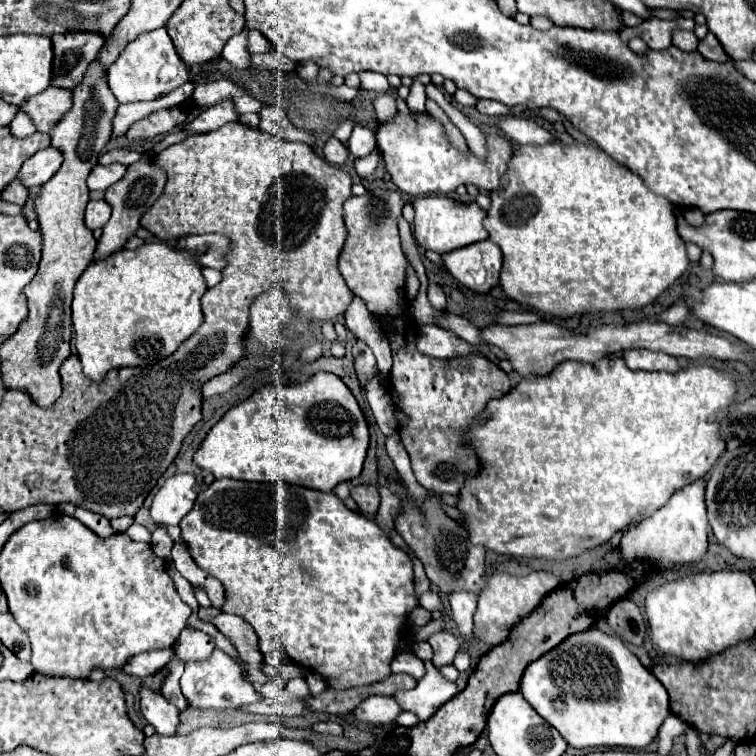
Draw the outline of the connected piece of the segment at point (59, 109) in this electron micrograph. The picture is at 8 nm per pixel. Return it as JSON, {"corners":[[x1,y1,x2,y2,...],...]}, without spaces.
{"corners":[[50,86,44,92,24,100,18,110,30,116,38,132,50,132,58,124,60,116,68,112,68,106,72,106,72,92]]}

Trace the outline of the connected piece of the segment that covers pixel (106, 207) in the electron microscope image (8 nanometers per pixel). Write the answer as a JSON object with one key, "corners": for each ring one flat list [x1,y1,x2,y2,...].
{"corners":[[90,200,86,206,86,226,90,230,102,228,110,218,110,204,106,204,106,200]]}

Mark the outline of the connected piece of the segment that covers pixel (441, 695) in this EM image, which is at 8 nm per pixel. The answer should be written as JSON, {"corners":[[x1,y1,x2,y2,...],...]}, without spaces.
{"corners":[[431,661,425,663,425,669,426,674,418,680,412,690,394,692,398,706,402,710,414,712,420,720,428,720,442,704,446,704,460,692,454,682,448,682,440,676]]}

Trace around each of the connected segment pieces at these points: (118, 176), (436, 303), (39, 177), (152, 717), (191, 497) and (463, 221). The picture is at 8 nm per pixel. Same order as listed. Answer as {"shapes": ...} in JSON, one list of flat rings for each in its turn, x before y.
{"shapes":[[[96,164,94,170,90,172,88,188,90,188,90,190,106,190,106,188,110,188,114,182,122,180,122,178,124,178,124,172,126,172,126,166,122,166,122,164,110,164,110,166]],[[430,282,427,289,427,298,434,308,440,311,445,310,447,298,441,286]],[[46,148,42,152,36,152,34,156,30,156,20,172,18,172,18,180,30,188,30,186,42,186,50,180,50,176,56,172,56,168,60,168,60,152,56,152,56,148]],[[140,686,140,710,158,734,176,734,180,712,160,692,152,692,148,686]],[[174,474,152,498,150,518,164,524,178,524,192,508,196,496,196,478,192,474]],[[420,196,414,200,414,238,418,246,426,250,434,250,438,254,468,246,472,242,480,242,488,238,488,232,482,226,486,212,476,202,456,202,448,196]]]}

